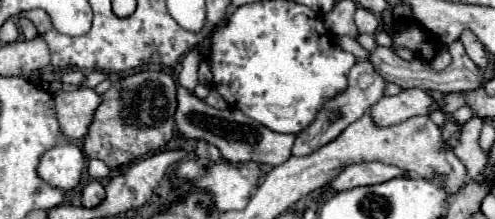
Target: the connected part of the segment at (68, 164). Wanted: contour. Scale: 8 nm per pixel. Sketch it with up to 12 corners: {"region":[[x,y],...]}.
{"region":[[59,143],[41,157],[37,175],[71,191],[85,169],[83,151]]}

